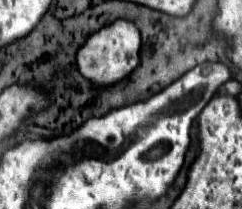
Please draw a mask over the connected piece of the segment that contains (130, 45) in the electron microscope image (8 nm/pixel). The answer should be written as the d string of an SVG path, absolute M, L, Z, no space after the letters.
M118 19L116 23L90 35L86 45L78 49L78 69L86 79L90 79L96 85L112 85L114 81L126 77L138 65L138 51L140 51L140 33L136 25Z

